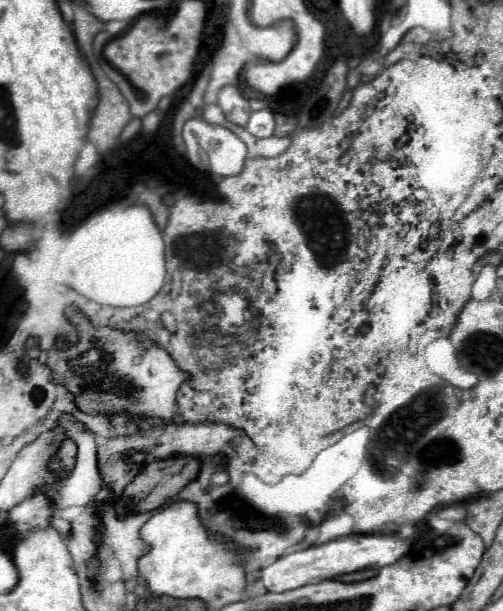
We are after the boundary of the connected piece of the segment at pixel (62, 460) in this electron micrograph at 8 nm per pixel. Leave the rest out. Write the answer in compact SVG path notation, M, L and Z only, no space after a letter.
M64 441L60 453L52 461L52 469L68 469L68 471L72 471L74 455L76 455L76 445L72 441Z

